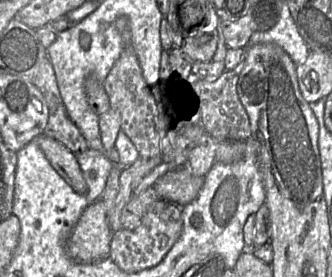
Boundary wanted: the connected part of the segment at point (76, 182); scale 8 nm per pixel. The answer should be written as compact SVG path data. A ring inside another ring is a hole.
M43 133L35 139L55 171L79 194L85 195L88 187L77 161L77 154L56 139Z

